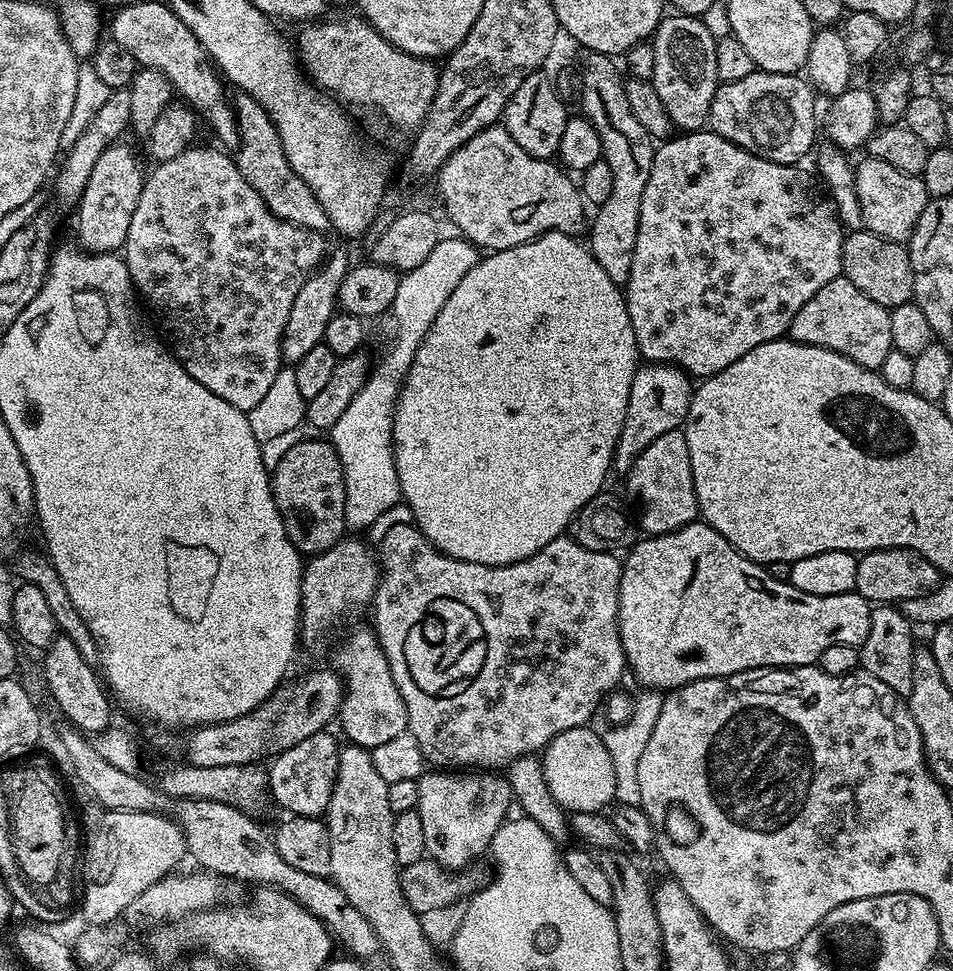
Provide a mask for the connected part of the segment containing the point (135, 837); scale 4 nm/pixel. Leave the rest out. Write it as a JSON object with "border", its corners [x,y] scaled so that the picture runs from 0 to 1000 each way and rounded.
{"border":[[[130,836],[113,840],[94,872],[86,911],[88,928],[84,931],[93,953],[123,951],[132,933],[136,933],[149,917],[157,917],[162,908],[184,899],[185,889],[195,882],[191,855],[179,839],[171,836]]]}

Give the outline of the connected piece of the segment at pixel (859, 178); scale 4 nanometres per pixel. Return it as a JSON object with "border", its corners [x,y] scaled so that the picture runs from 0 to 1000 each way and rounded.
{"border":[[[907,163],[896,174],[906,234],[931,247],[952,249],[976,205],[969,184],[938,175],[938,171],[933,171],[931,167],[914,163]]]}

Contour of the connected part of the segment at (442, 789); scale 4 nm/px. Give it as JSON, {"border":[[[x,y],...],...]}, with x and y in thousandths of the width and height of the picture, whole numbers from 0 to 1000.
{"border":[[[449,793],[439,804],[439,830],[435,835],[443,842],[447,859],[447,878],[471,896],[486,896],[498,891],[504,881],[516,872],[516,864],[529,846],[534,843],[533,831],[538,831],[537,815],[532,802],[516,793]]]}

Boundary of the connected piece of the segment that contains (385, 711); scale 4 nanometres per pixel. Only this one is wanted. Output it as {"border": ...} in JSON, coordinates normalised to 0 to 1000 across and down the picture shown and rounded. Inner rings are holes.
{"border":[[[389,646],[378,647],[375,651],[369,651],[353,667],[353,673],[348,676],[347,687],[356,692],[363,701],[363,712],[361,721],[357,725],[357,736],[355,746],[361,749],[361,754],[366,759],[368,765],[377,770],[387,772],[401,768],[401,764],[409,764],[409,760],[418,760],[428,749],[428,736],[422,715],[411,697],[411,691],[407,685],[405,674],[401,669],[399,659],[395,656],[393,650]]]}

